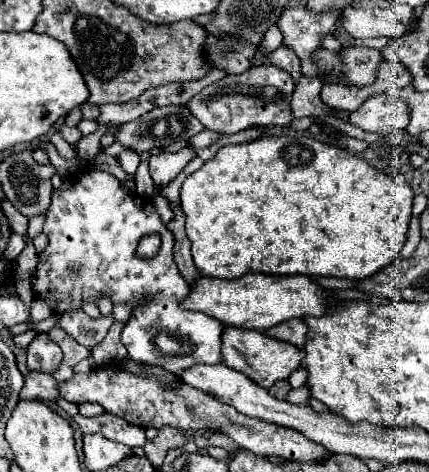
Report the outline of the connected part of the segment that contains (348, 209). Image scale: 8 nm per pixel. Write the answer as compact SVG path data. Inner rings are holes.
M273 136L273 138L259 138L247 144L231 144L217 152L217 156L209 162L205 162L197 172L189 174L181 188L181 208L187 216L187 236L191 240L193 250L193 262L197 270L203 276L209 278L223 278L233 280L249 272L261 272L261 274L279 274L279 276L293 276L293 274L309 274L309 276L335 276L335 278L355 278L363 280L371 274L379 272L383 266L387 266L405 246L407 240L407 228L411 220L411 206L413 206L413 192L411 186L403 178L395 178L389 172L375 170L369 166L363 158L323 144L311 136Z

